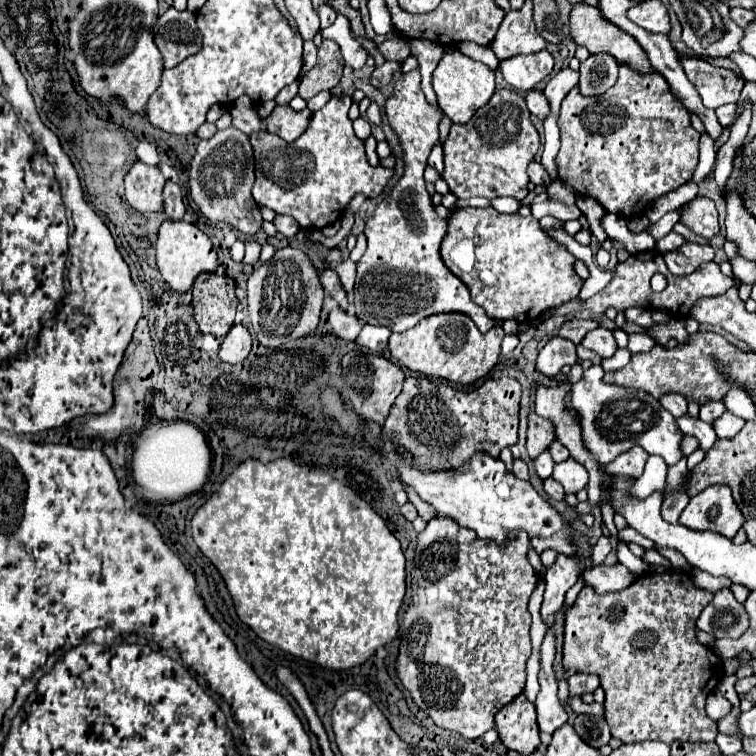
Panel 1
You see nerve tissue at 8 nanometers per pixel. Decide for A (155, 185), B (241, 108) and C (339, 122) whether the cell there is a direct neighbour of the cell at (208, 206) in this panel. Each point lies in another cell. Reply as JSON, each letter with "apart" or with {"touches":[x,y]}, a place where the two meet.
{"A":"apart","B":{"touches":[240,130]},"C":{"touches":[253,172]}}

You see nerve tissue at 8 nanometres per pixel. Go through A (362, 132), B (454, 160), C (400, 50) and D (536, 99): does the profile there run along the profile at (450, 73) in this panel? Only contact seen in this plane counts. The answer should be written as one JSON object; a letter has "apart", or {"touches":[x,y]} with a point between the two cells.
{"A":"apart","B":{"touches":[475,111]},"C":"apart","D":"apart"}

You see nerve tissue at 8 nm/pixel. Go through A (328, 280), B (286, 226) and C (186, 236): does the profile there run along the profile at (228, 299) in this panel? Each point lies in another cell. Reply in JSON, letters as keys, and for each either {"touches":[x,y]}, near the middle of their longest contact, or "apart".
{"A":"apart","B":"apart","C":{"touches":[197,276]}}

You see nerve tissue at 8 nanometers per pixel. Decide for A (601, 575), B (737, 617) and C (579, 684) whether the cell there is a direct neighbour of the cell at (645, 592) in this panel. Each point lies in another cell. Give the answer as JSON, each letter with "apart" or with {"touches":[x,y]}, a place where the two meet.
{"A":{"touches":[609,591]},"B":{"touches":[702,610]},"C":{"touches":[587,673]}}

